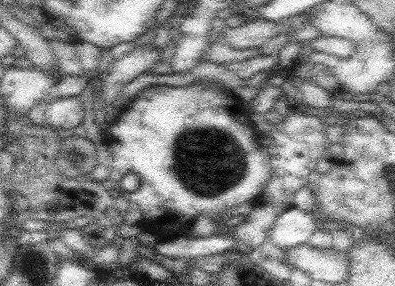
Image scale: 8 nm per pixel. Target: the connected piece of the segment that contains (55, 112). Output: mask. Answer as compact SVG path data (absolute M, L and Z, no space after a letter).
M75 96L75 98L53 98L51 104L47 104L47 110L45 110L45 126L53 128L55 132L59 130L73 130L75 126L83 124L83 104L81 100Z

